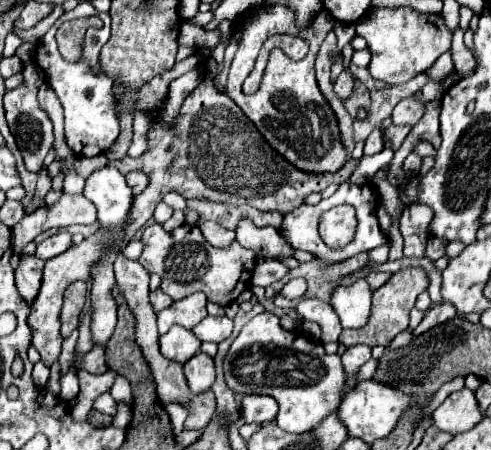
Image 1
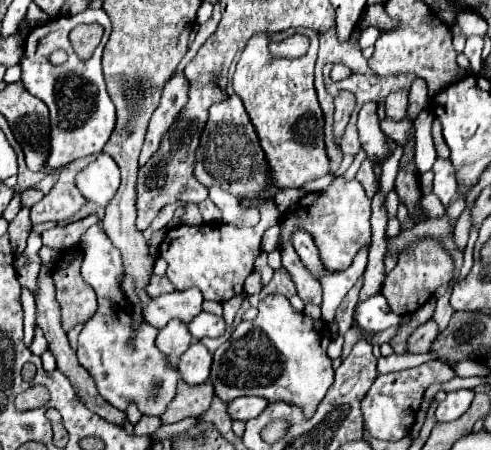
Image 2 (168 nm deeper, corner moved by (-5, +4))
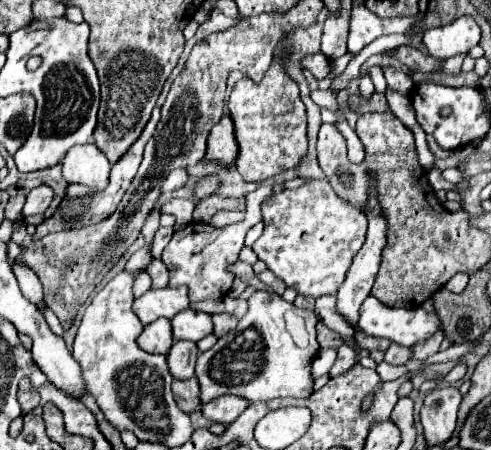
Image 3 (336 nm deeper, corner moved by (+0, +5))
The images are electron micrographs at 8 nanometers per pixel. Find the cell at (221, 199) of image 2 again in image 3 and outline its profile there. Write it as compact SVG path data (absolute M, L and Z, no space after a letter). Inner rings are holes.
M176 169L176 171L168 173L168 179L164 179L164 187L162 187L162 191L164 191L164 193L176 191L176 189L184 187L184 185L188 183L188 179L190 179L190 175L188 175L186 169Z

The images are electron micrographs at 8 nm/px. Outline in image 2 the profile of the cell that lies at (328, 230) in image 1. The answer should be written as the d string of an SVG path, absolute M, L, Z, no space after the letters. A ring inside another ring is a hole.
M337 176L325 190L319 192L311 192L305 194L297 204L293 204L287 212L283 212L279 226L281 226L281 234L279 234L279 252L281 252L281 264L283 268L289 272L297 294L303 302L311 302L311 304L321 304L321 282L305 268L305 264L301 262L301 258L297 256L295 248L293 248L293 232L295 230L305 230L313 236L313 242L319 250L319 258L321 264L325 266L325 270L329 272L341 272L347 266L351 266L355 254L371 244L371 200L367 198L363 186L357 180L345 180L343 176Z

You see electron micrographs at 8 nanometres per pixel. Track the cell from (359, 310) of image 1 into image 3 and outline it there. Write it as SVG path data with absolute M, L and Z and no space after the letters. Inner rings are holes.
M372 295L360 307L360 329L374 337L386 337L394 343L412 347L426 339L440 325L438 315L418 309L392 309Z

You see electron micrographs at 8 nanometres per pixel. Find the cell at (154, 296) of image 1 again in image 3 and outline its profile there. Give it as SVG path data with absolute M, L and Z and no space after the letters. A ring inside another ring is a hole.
M154 259L146 269L148 269L150 277L152 277L152 287L166 287L168 285L168 269L166 269L166 265L162 261Z

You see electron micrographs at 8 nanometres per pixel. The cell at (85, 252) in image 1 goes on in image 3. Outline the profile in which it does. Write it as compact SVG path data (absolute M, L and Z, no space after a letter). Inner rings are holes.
M226 113L208 135L206 159L232 167L236 163L236 157L238 157L238 147L236 147L236 135L234 135L234 121Z

